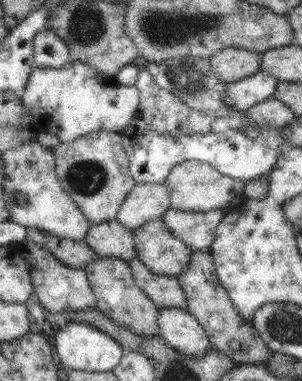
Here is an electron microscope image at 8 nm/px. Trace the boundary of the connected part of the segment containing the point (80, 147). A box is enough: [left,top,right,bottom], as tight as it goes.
[54,130,136,225]

